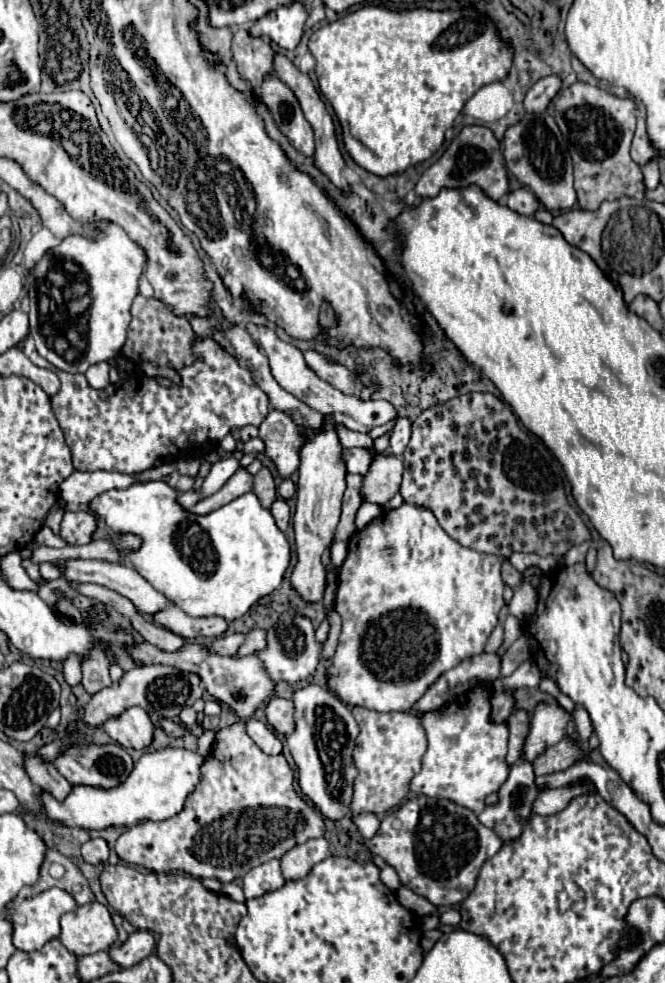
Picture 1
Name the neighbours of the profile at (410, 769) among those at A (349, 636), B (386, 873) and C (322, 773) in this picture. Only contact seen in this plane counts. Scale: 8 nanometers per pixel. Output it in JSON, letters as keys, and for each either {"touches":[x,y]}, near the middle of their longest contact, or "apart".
{"A":{"touches":[379,711]},"B":"apart","C":{"touches":[352,758]}}

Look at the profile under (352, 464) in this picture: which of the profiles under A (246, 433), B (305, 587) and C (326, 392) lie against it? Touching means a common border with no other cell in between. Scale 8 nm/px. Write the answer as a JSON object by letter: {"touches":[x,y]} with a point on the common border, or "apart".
{"A":"apart","B":{"touches":[342,461]},"C":"apart"}

